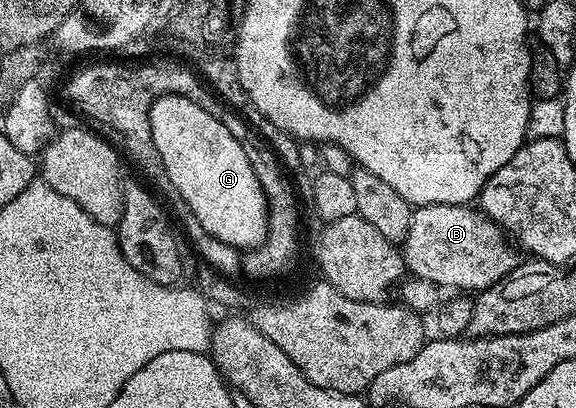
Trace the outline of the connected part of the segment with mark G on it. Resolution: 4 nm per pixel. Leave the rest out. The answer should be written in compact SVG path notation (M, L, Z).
M172 93L156 97L151 103L149 112L151 140L155 146L155 154L159 156L163 166L163 174L169 177L173 189L181 193L181 197L193 209L193 217L201 221L205 233L217 237L217 241L225 241L225 245L250 249L258 247L267 235L267 198L257 181L257 173L253 165L249 165L249 157L245 157L245 149L225 129L213 113L201 109L194 98L182 93Z

